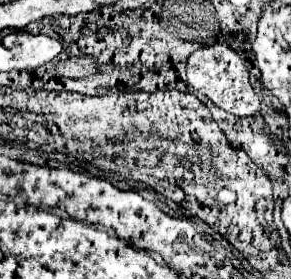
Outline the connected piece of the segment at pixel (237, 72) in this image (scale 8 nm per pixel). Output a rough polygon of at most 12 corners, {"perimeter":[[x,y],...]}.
{"perimeter":[[227,43],[189,55],[187,85],[237,117],[259,111]]}

